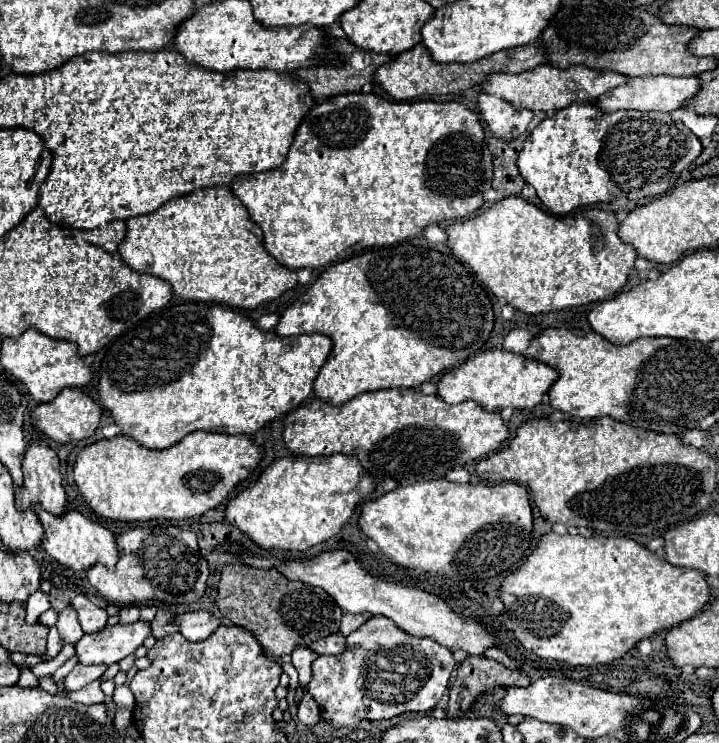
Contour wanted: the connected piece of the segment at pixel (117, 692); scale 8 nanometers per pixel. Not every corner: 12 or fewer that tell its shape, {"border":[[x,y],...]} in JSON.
{"border":[[127,684],[116,686],[113,701],[133,708],[134,695]]}

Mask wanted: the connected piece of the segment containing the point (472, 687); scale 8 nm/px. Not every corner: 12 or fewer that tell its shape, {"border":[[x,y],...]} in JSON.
{"border":[[466,656],[450,684],[446,718],[466,716],[480,694],[528,686],[518,670]]}

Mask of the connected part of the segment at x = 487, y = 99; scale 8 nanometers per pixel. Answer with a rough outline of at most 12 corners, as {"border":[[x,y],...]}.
{"border":[[482,92],[478,108],[494,136],[516,140],[532,120],[504,98]]}

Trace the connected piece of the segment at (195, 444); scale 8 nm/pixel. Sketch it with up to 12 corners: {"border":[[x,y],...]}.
{"border":[[252,436],[86,446],[74,480],[110,520],[200,518],[260,464]]}

